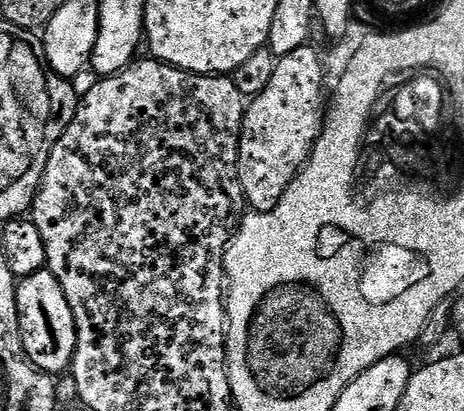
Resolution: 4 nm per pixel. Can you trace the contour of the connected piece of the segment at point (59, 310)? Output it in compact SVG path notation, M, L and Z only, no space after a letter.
M47 270L23 277L16 286L16 304L20 308L20 337L28 361L42 372L67 373L76 353L76 319L58 278Z

